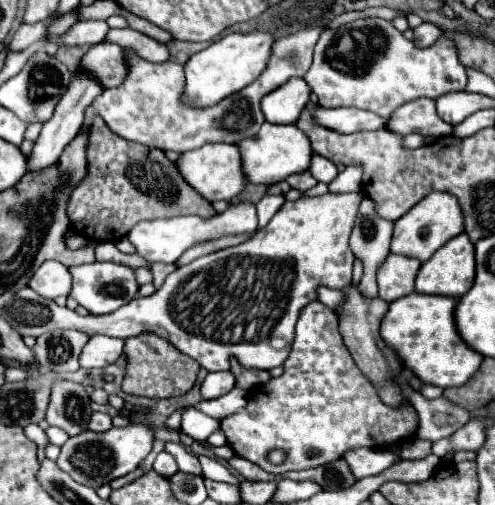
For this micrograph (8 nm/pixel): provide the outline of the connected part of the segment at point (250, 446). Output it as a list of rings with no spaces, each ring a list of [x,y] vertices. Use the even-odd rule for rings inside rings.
[[[318,300],[300,310],[292,350],[284,362],[284,374],[254,386],[246,398],[246,408],[224,418],[222,430],[228,446],[238,456],[248,458],[272,474],[306,470],[292,466],[324,466],[354,448],[388,448],[412,438],[418,430],[418,414],[410,402],[402,410],[390,410],[390,406],[382,404],[370,380],[354,366],[350,350],[346,350],[338,332],[334,310]],[[270,450],[284,450],[284,462],[272,464],[268,460]]]

